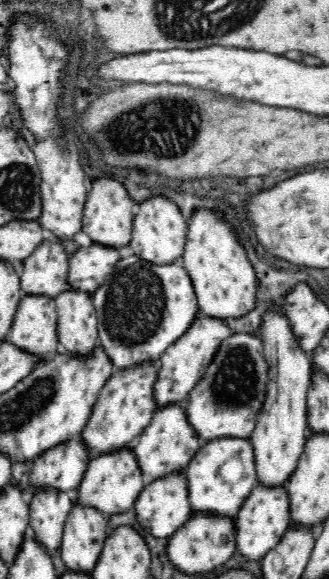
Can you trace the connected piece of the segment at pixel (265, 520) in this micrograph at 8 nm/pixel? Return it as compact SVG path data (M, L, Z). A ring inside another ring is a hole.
M254 488L237 518L234 518L234 535L237 552L245 562L261 562L266 554L282 541L290 527L289 505L283 489Z

